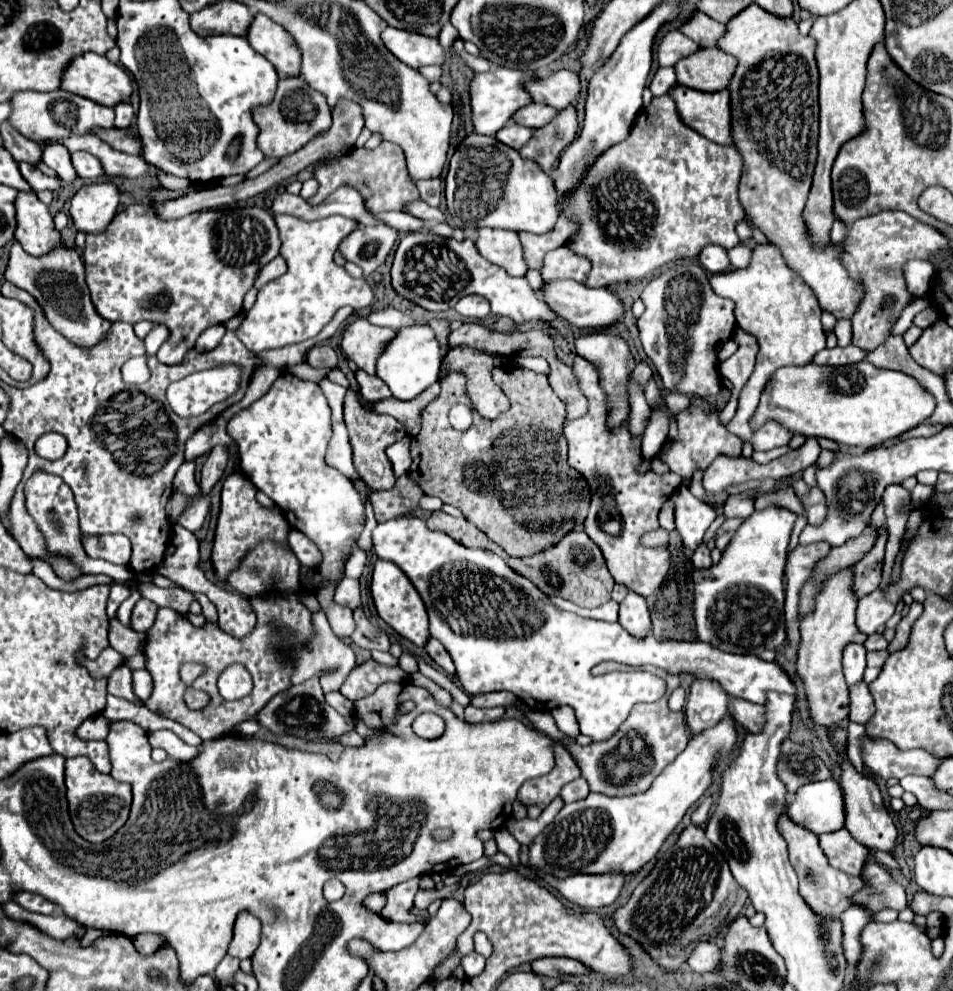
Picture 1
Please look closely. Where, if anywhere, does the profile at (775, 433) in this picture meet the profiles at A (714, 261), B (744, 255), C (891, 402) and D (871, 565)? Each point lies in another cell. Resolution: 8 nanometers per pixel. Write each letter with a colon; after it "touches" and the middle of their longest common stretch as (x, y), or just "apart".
A: touches (721, 273)
B: touches (748, 264)
C: touches (759, 401)
D: apart

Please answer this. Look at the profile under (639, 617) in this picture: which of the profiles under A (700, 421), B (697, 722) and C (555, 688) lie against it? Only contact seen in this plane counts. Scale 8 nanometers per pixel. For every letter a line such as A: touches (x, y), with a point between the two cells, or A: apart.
A: apart
B: apart
C: touches (631, 633)

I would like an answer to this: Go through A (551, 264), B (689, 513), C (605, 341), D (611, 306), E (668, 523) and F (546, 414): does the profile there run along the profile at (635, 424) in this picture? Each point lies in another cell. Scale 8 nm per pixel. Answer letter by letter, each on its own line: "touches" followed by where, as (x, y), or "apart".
A: apart
B: apart
C: touches (629, 399)
D: apart
E: apart
F: apart

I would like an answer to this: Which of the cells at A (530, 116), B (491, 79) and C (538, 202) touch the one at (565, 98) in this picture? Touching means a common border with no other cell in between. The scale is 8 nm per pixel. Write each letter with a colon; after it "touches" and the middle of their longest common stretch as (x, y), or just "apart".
A: touches (544, 103)
B: touches (526, 90)
C: apart

